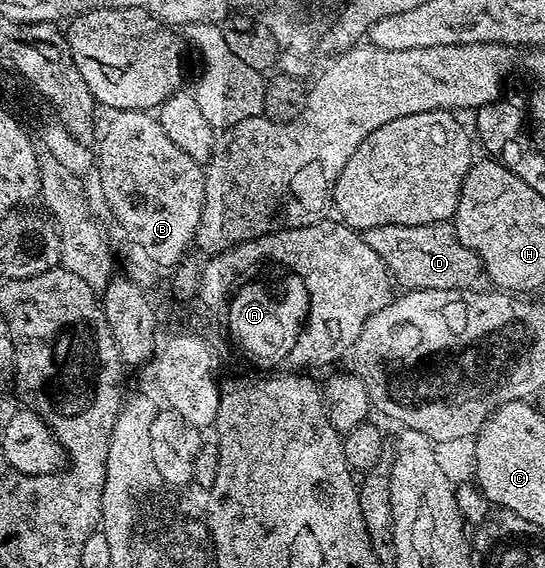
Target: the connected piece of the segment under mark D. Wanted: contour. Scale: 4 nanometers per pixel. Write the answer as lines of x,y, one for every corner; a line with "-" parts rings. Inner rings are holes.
451,223
427,224
426,226
374,226
363,229
366,246
382,258
393,281
401,289
425,288
442,294
456,294
461,288
471,288
482,276
478,254
470,250
456,233

